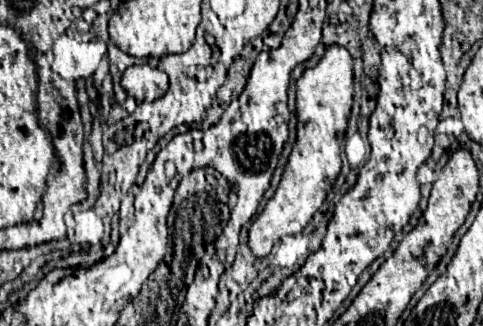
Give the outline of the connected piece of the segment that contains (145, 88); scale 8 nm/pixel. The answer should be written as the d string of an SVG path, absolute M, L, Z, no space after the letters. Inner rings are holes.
M138 64L126 68L120 84L130 96L136 98L136 102L152 102L168 90L168 76L158 68Z

